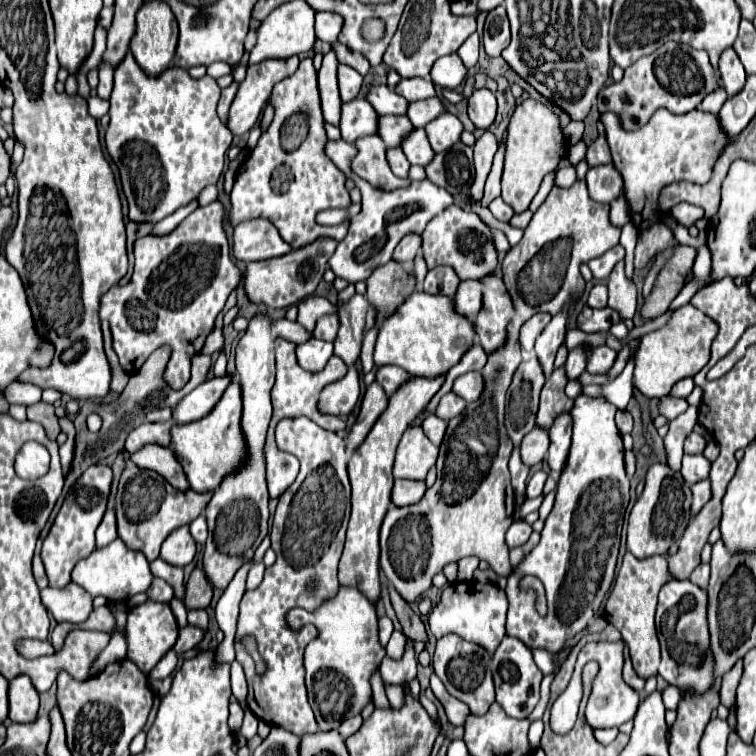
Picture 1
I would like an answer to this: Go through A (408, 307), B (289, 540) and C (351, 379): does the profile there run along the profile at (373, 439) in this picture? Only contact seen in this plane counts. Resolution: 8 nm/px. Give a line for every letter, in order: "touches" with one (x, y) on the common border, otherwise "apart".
A: touches (428, 377)
B: touches (342, 550)
C: apart

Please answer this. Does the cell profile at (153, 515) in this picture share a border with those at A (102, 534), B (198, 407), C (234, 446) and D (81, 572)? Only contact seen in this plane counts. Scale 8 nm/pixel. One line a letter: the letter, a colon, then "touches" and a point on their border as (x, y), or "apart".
A: touches (116, 523)
B: apart
C: touches (200, 492)
D: touches (133, 549)

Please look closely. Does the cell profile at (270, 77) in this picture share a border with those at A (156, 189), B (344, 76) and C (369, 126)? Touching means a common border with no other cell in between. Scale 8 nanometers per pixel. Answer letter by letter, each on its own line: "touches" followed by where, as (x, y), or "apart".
A: touches (230, 131)
B: apart
C: apart

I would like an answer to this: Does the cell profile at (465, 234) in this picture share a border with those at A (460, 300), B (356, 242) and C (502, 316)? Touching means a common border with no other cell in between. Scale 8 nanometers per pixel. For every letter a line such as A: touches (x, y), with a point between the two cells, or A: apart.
A: touches (471, 278)
B: touches (435, 216)
C: touches (486, 277)

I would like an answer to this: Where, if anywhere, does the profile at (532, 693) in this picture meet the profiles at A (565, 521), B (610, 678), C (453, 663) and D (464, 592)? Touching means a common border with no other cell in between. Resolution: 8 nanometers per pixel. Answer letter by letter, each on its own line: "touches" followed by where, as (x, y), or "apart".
A: touches (520, 640)
B: apart
C: touches (492, 677)
D: touches (499, 644)

